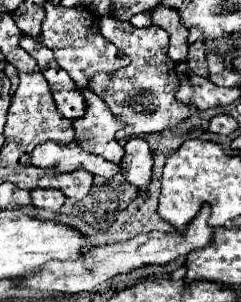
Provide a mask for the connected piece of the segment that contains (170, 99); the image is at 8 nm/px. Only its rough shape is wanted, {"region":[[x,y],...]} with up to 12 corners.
{"region":[[102,16],[130,64],[88,88],[122,120],[116,138],[164,130],[176,100],[168,34]]}

